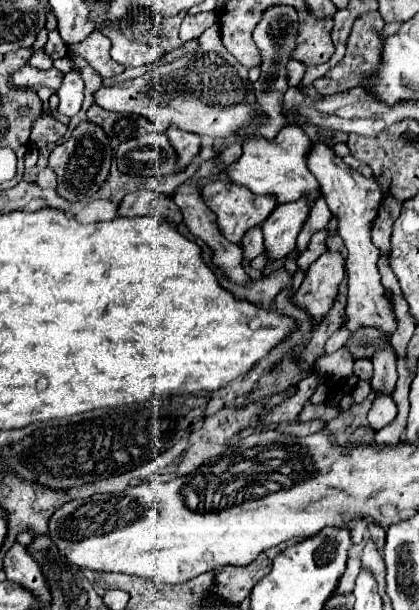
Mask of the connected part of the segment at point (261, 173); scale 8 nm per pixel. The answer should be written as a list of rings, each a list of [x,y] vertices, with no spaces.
[[[290,124],[290,126],[282,128],[280,134],[272,142],[264,140],[264,138],[250,138],[244,142],[242,148],[244,148],[244,152],[242,152],[240,160],[234,162],[232,166],[216,164],[216,168],[226,172],[232,182],[250,188],[254,194],[272,194],[280,204],[306,198],[308,206],[314,206],[314,202],[322,196],[318,182],[306,164],[312,142],[300,126]]]

